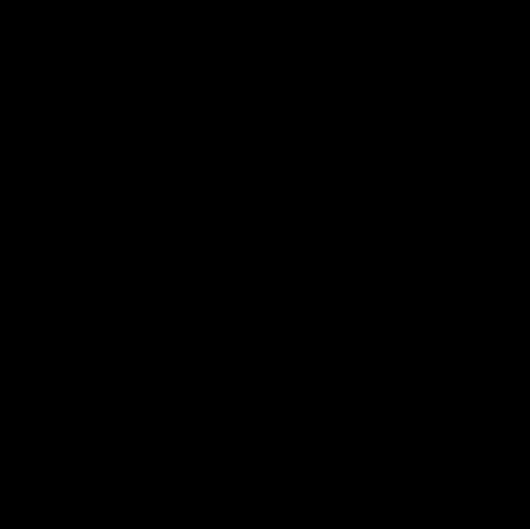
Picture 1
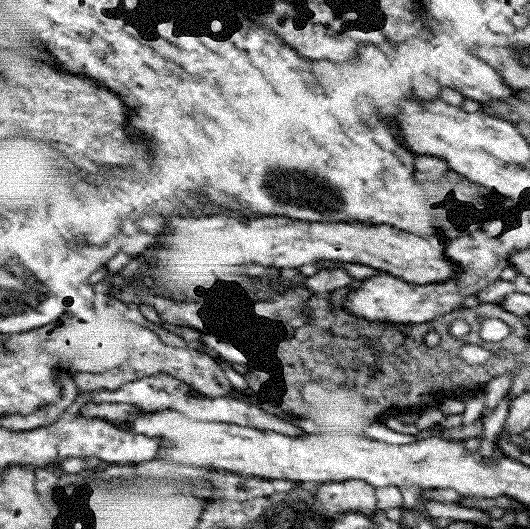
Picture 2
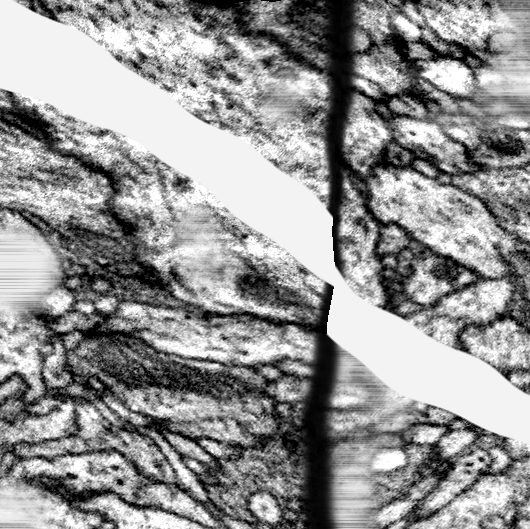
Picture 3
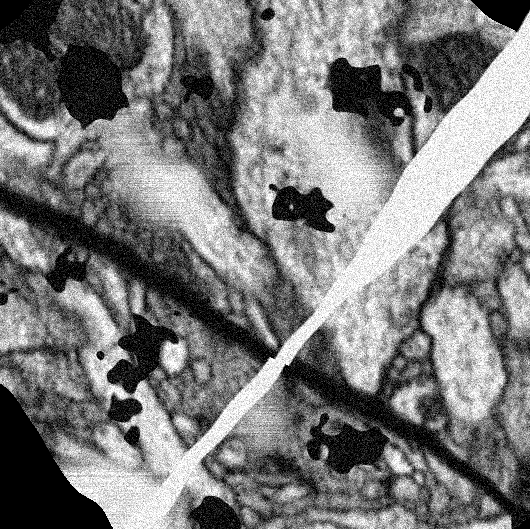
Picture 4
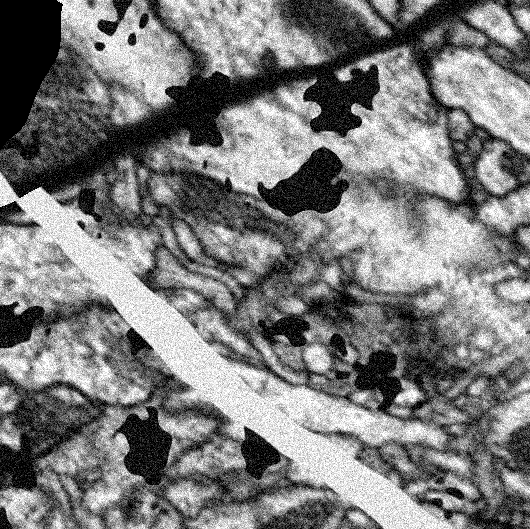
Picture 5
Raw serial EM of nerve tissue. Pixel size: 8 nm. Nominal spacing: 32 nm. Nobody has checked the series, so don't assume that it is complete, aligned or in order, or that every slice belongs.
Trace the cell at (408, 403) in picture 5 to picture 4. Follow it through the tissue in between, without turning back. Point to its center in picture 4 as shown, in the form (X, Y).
(232, 454)

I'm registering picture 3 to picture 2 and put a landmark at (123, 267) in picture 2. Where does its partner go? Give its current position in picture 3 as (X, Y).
(77, 343)

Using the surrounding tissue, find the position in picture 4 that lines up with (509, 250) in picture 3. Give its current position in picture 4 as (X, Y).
(487, 431)

